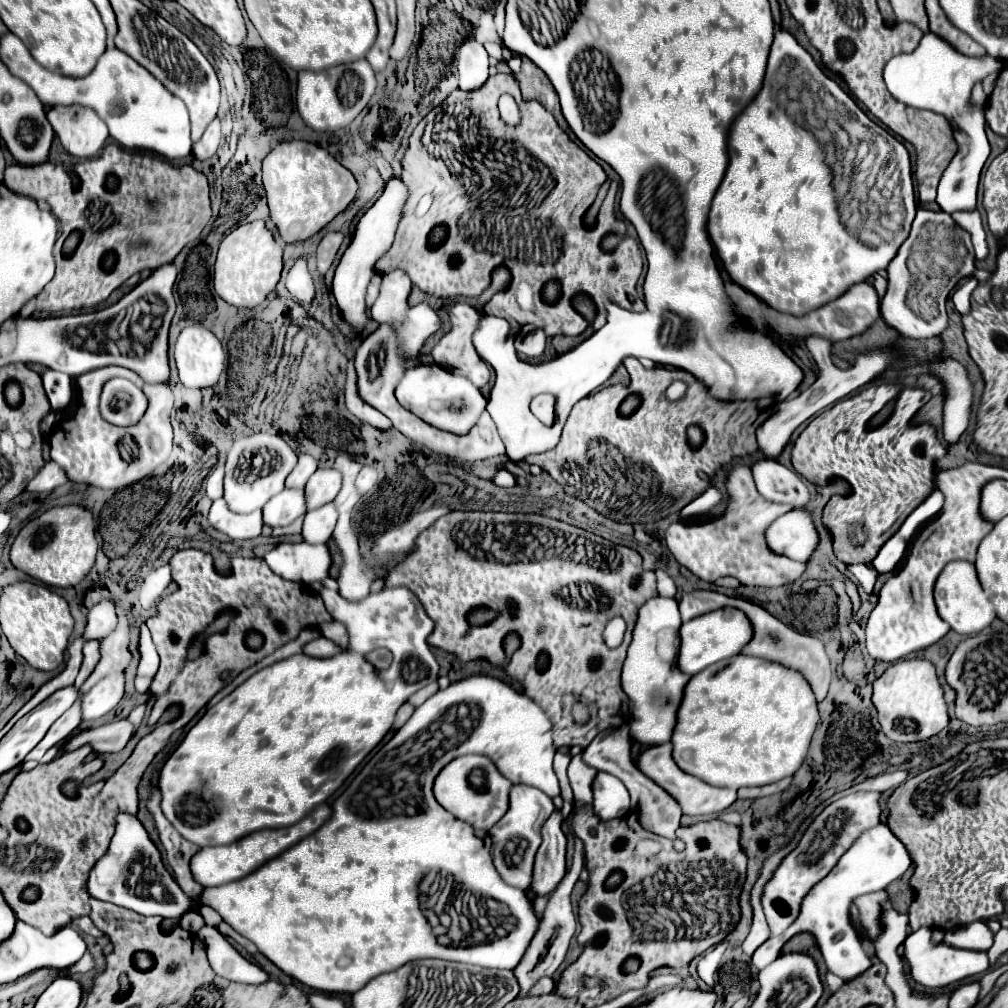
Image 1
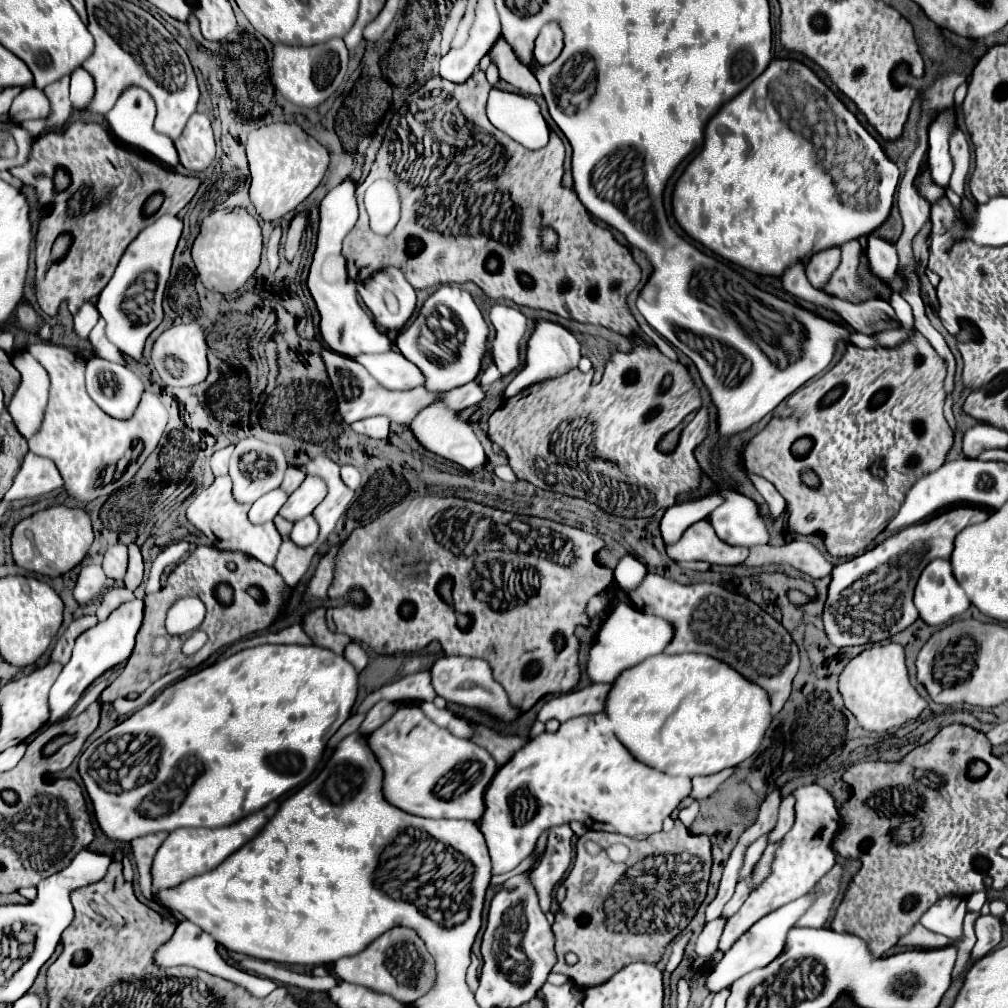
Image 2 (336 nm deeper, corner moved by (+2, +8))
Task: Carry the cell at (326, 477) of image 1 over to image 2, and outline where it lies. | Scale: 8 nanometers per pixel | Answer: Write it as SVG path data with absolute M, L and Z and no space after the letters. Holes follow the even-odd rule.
M309 475L309 477L299 485L299 489L289 495L289 499L287 499L287 503L281 507L279 515L295 523L295 521L311 515L313 509L325 499L325 495L327 495L327 485L325 485L325 481L323 481L321 477Z

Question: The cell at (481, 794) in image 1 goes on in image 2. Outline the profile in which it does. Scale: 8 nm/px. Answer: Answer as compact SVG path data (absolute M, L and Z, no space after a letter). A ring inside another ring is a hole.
M417 705L399 707L399 711L369 737L369 745L385 771L385 799L395 807L427 819L481 819L485 791L499 769L487 749L437 727Z

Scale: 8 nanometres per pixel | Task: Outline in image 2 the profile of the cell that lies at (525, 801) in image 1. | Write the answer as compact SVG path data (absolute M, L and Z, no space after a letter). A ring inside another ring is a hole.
M605 713L581 715L561 723L557 733L545 731L539 737L533 737L509 759L509 763L505 763L497 771L485 793L485 813L481 817L479 827L489 847L493 875L499 875L513 871L523 859L527 859L533 853L541 833L549 827L563 825L569 821L581 821L587 825L587 829L595 831L609 831L627 837L637 833L651 835L661 831L663 821L689 795L689 777L673 777L637 761L631 751L621 741L617 741L615 733L607 729Z

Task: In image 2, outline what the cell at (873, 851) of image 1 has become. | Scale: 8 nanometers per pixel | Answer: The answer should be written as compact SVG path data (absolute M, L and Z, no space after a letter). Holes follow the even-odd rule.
M807 893L795 901L791 901L789 905L783 905L781 909L765 915L761 921L757 921L757 925L753 925L753 929L745 931L739 941L725 953L725 957L713 967L713 971L709 973L707 977L707 989L711 993L717 993L721 989L727 989L731 987L731 983L735 979L739 979L741 975L753 971L753 969L759 969L759 967L765 967L769 965L781 951L783 951L783 945L785 945L785 937L787 937L787 931L795 927L795 923L799 921L799 917L803 917L803 913L813 905L815 901L815 895L813 893Z

